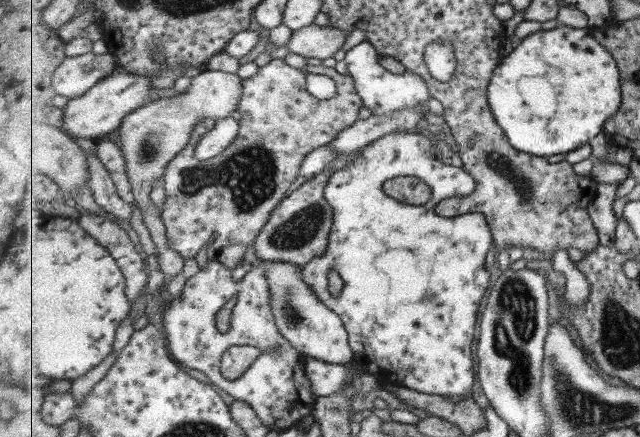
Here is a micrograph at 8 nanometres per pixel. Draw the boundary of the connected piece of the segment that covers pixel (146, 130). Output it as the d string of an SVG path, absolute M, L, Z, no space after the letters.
M205 71L192 80L188 94L151 99L141 108L133 110L132 115L125 117L124 125L118 130L120 147L123 148L127 160L128 175L133 182L137 204L145 210L146 218L155 215L149 199L155 182L162 180L168 164L187 148L195 126L203 118L217 122L238 110L242 96L245 95L244 83L245 80L241 80L237 72Z

